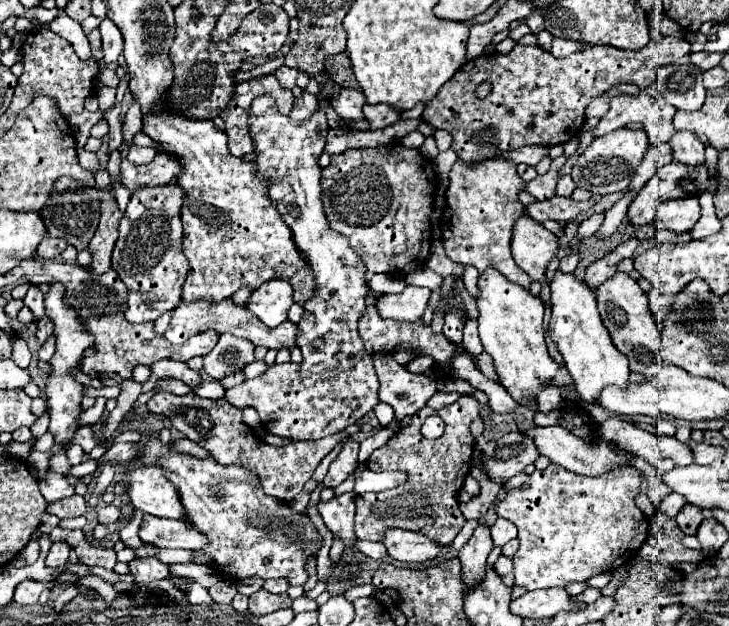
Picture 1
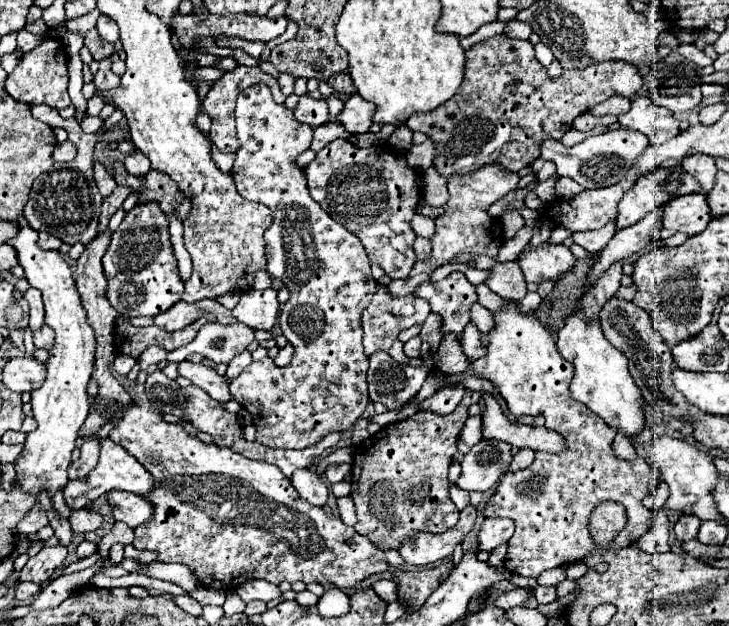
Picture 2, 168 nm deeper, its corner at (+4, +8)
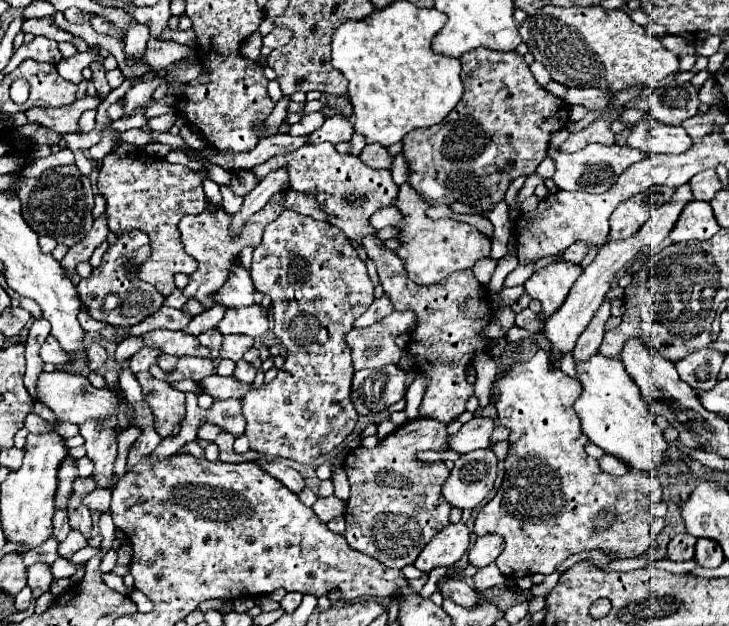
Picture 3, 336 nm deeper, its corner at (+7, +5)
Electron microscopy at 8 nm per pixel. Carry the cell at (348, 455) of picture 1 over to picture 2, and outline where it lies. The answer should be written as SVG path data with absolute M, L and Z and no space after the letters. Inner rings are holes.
M347 463L329 465L329 467L325 469L325 477L329 479L329 483L337 483L337 481L343 481L347 475L351 475L351 465L347 465Z

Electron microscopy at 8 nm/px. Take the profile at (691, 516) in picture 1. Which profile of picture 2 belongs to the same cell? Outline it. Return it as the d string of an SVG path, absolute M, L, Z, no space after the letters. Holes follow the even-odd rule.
M681 515L675 523L675 537L679 543L685 543L689 539L695 539L697 537L697 531L699 531L699 519L695 519L693 515Z

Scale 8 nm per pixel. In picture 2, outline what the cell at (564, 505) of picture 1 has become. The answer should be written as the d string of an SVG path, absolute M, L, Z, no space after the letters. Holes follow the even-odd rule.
M507 301L507 305L499 311L493 313L495 327L489 331L489 345L487 345L487 355L483 359L477 359L471 363L469 373L461 375L451 375L451 381L459 381L465 375L483 375L483 379L489 379L495 383L501 391L501 397L507 401L509 409L513 409L513 415L545 415L545 427L555 429L561 433L567 441L567 451L563 455L551 455L551 453L535 453L535 461L513 475L505 475L495 489L495 495L487 501L485 505L485 515L487 517L511 517L515 521L515 535L509 539L509 549L505 557L505 567L511 573L523 575L523 577L539 577L543 571L553 569L553 567L563 567L571 563L579 563L587 559L587 555L597 553L597 545L593 535L589 533L589 517L593 509L603 503L603 501L615 501L621 503L627 511L627 525L623 531L613 539L613 547L629 547L635 543L647 529L651 527L653 521L653 511L649 511L643 505L643 497L649 493L649 481L653 479L651 467L647 465L645 459L637 457L631 461L619 459L613 451L613 437L615 431L603 423L593 411L583 407L577 399L571 399L569 383L573 379L573 367L569 361L565 361L557 347L553 335L543 327L535 311L523 313L519 307L519 301Z

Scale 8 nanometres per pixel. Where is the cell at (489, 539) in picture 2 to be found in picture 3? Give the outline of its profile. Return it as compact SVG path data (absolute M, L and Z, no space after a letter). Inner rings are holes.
M486 534L476 540L476 544L468 552L468 562L474 568L484 568L494 562L494 558L502 552L504 540L498 538L498 534Z

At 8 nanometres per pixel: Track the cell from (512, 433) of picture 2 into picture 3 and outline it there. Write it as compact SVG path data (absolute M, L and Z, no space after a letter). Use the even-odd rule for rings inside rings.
M472 418L466 422L458 434L448 436L448 450L458 454L468 454L478 448L488 448L488 438L494 428L494 422L490 418Z

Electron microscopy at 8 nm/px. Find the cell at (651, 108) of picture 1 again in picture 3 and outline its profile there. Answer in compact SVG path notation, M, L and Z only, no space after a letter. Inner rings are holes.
M644 116L632 128L628 136L628 146L642 150L646 156L652 154L682 154L690 150L692 138L682 126L668 126L656 122L650 116Z

